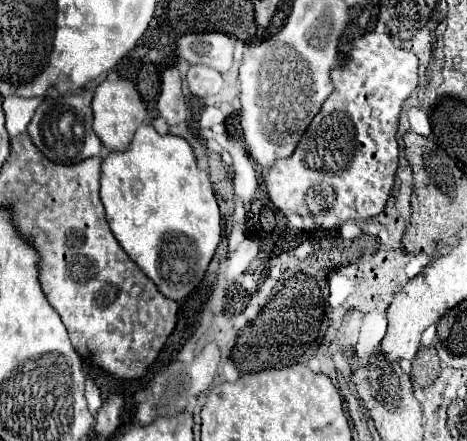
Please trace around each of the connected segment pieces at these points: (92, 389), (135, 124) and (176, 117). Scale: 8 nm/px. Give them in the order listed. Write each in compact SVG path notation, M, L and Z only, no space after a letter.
M92 379L86 381L86 401L88 401L88 409L92 415L98 413L100 405L102 405L102 399L100 399L100 389L94 385Z
M126 79L100 83L92 101L92 111L94 111L94 125L92 125L94 133L100 137L102 145L108 151L126 151L132 143L134 131L146 121L146 115L148 115L136 85Z
M168 67L162 71L162 85L158 97L158 113L168 125L184 123L190 115L184 95L182 95L182 75L176 67Z

